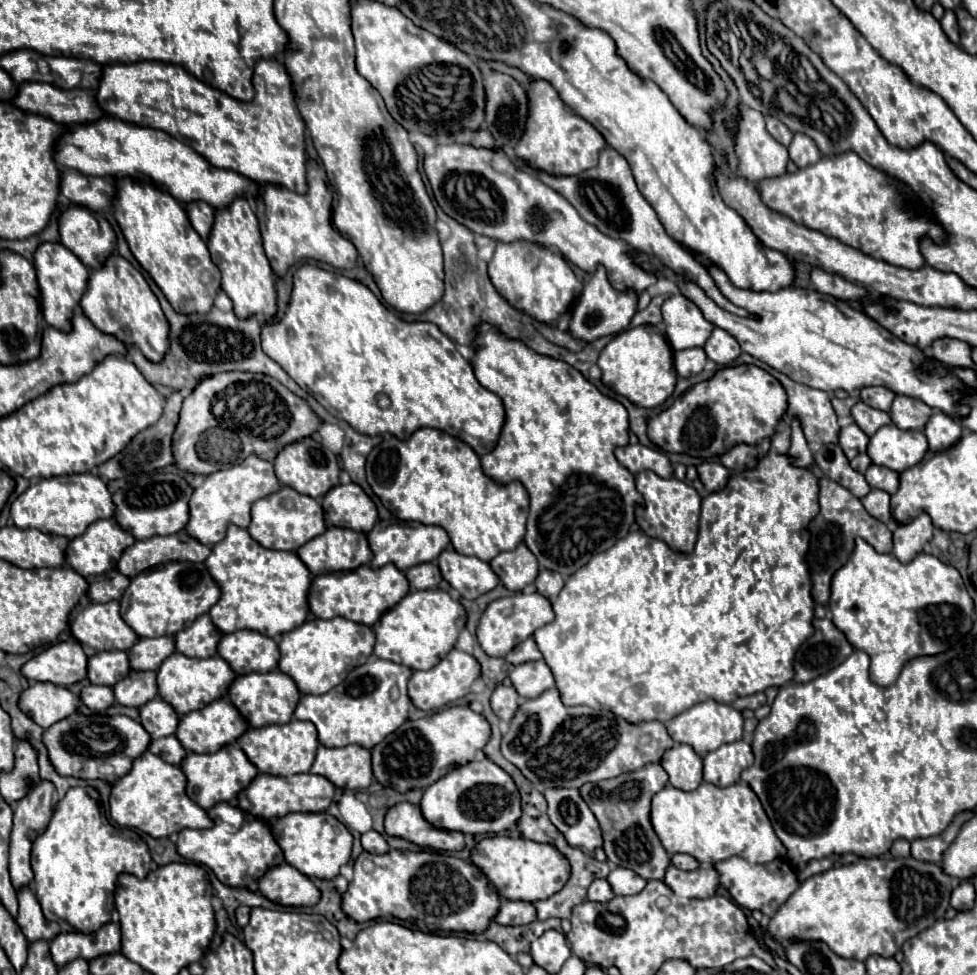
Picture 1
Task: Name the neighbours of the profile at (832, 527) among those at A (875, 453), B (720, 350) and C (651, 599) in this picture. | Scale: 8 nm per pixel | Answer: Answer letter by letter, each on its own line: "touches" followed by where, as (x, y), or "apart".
A: apart
B: apart
C: touches (807, 541)

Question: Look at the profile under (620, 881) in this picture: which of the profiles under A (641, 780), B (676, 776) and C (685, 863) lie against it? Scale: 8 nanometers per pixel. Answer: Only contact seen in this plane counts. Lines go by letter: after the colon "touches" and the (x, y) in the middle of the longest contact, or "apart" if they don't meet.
A: touches (630, 870)
B: apart
C: apart

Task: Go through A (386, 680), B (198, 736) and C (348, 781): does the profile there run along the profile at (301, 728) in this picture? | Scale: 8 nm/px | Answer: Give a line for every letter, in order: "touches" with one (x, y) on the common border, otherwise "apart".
A: touches (312, 724)
B: touches (240, 733)
C: touches (314, 758)

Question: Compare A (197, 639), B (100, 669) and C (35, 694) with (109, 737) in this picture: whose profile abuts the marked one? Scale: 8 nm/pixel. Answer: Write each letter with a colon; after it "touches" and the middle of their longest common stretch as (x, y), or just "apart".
A: apart
B: apart
C: touches (60, 720)

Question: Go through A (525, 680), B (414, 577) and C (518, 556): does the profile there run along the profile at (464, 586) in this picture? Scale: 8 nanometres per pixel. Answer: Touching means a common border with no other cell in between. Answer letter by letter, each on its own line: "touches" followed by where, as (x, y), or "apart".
A: apart
B: touches (439, 570)
C: touches (494, 572)

